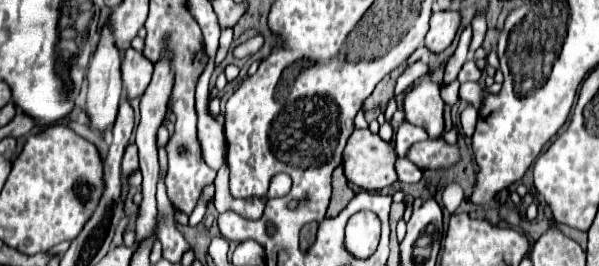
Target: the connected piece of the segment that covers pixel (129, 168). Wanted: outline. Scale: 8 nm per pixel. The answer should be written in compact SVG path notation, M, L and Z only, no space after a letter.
M128 144L124 160L122 160L122 174L128 176L136 168L138 168L138 150L136 150L136 144Z

